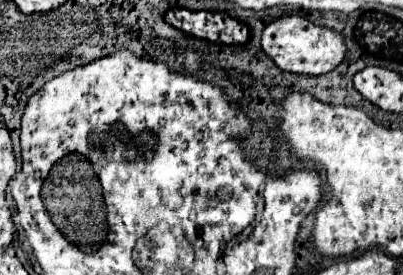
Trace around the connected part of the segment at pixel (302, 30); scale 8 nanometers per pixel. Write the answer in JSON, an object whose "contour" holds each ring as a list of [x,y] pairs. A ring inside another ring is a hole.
{"contour":[[[281,16],[269,22],[261,38],[263,52],[285,72],[319,76],[337,68],[345,56],[343,36],[331,28],[317,26],[303,16]]]}

